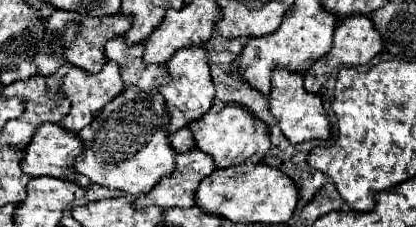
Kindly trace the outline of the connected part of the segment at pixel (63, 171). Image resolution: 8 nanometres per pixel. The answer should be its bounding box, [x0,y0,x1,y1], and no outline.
[21,123,91,187]

